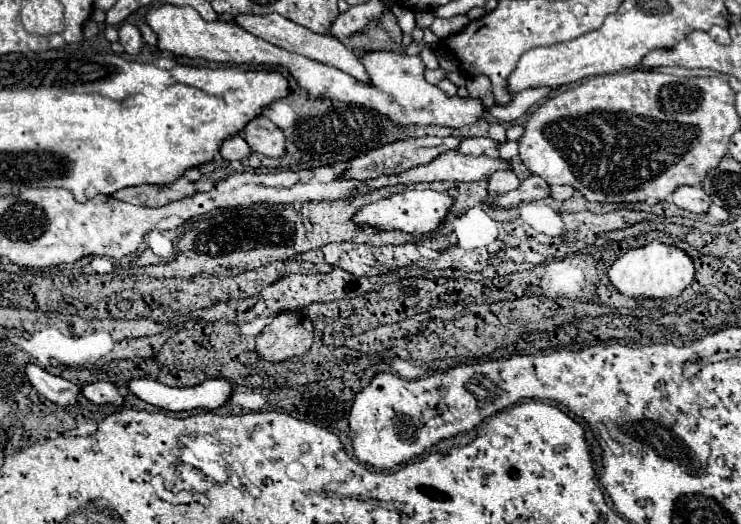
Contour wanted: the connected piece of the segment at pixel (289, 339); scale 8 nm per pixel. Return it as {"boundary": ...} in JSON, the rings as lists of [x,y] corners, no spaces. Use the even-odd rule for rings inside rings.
{"boundary":[[[280,312],[260,332],[256,350],[268,362],[284,362],[292,356],[306,354],[312,346],[314,328],[302,312]]]}

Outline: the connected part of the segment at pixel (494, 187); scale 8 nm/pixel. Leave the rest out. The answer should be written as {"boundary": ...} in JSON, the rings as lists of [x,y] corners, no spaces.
{"boundary":[[[504,170],[504,172],[494,172],[488,180],[488,192],[492,196],[500,196],[506,194],[510,190],[516,190],[520,186],[520,178],[512,172],[512,170]]]}

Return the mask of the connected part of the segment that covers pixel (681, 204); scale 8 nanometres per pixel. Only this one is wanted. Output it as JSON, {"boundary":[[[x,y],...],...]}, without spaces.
{"boundary":[[[680,186],[672,194],[672,202],[678,208],[684,208],[694,214],[704,214],[710,206],[708,194],[702,190],[702,186]]]}

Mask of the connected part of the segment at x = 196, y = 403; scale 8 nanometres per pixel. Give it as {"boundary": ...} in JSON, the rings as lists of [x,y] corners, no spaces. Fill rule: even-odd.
{"boundary":[[[224,378],[204,380],[192,388],[172,388],[154,380],[130,380],[128,390],[140,400],[170,412],[184,410],[216,410],[232,396],[232,384]]]}

